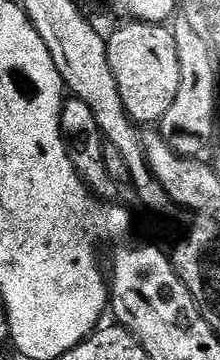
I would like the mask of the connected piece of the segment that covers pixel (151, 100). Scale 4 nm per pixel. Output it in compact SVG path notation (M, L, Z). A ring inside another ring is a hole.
M132 19L121 23L121 26L114 31L113 34L108 34L107 37L107 59L111 63L111 71L115 75L115 84L119 87L119 95L123 99L123 107L127 111L127 115L138 126L144 127L152 123L160 123L163 115L167 115L167 111L171 108L171 103L175 103L175 95L179 95L179 51L175 47L175 35L172 28L168 24L158 23L155 21L134 21Z

